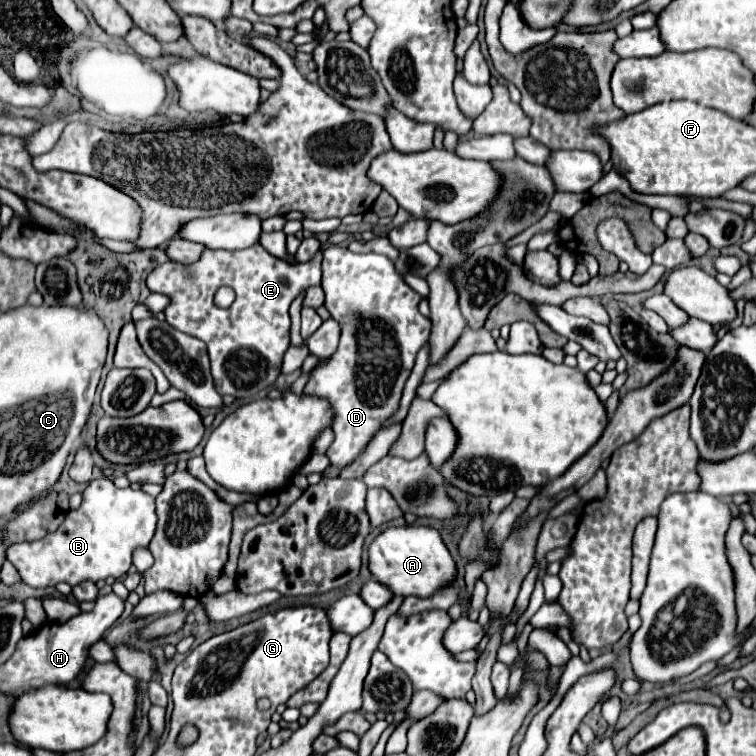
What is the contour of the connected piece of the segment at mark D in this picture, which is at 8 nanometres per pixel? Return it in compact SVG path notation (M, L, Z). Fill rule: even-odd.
M328 246L324 250L324 260L322 260L322 288L324 288L324 306L330 312L334 320L340 322L342 334L340 334L340 346L338 350L330 356L320 360L312 372L310 380L304 386L306 396L318 396L328 400L328 404L334 410L332 416L332 432L334 432L334 442L326 450L326 456L330 458L332 466L344 468L348 462L352 462L364 446L372 440L372 436L380 430L380 426L396 412L404 382L408 380L416 354L418 350L428 342L428 318L424 318L418 312L420 304L420 294L414 292L402 276L394 270L394 264L390 258L382 254L354 254L342 246ZM360 320L370 320L370 348L364 348L366 362L360 358L360 344L358 344L358 330L360 330Z

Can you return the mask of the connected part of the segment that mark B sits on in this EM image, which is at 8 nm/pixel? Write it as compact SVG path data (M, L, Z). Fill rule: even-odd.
M110 478L92 480L86 490L82 492L82 504L76 510L70 510L64 524L44 536L36 542L24 542L24 544L12 544L8 548L8 560L18 568L22 582L26 582L32 588L46 588L56 586L58 582L66 582L70 586L76 586L80 582L92 580L106 580L106 578L120 578L124 576L132 566L132 552L136 548L148 548L154 530L156 530L156 512L154 512L154 498L148 496L142 490L132 488L116 488Z

